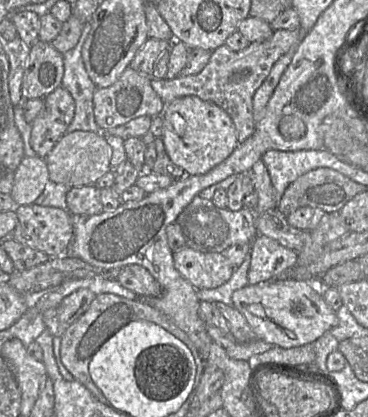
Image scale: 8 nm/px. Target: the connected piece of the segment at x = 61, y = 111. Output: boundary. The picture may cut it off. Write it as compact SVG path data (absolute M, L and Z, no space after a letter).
M62 86L43 98L43 108L31 123L30 144L37 156L47 157L57 142L66 134L66 129L75 114L75 102Z

